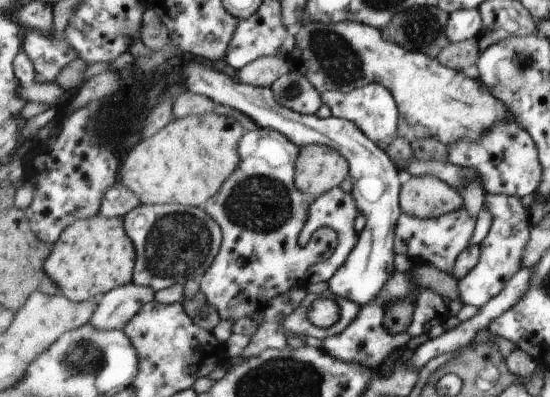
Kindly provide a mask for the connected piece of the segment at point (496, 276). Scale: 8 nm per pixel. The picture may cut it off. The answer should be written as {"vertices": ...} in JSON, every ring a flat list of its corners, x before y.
{"vertices":[[485,194,483,205,492,215,492,223,486,236,478,243,478,262,462,279,455,279,458,300,464,305,478,308,498,295,520,270,520,253,524,251,530,229,527,209,520,204,518,198]]}

